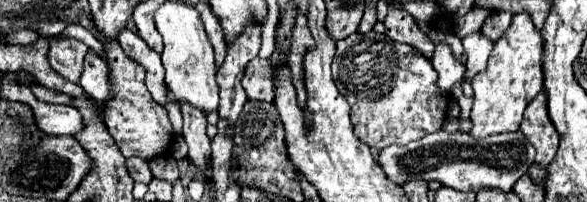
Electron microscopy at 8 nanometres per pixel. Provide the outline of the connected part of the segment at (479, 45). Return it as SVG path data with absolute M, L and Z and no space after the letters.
M481 31L471 33L471 35L463 37L461 41L463 41L465 53L467 53L467 73L465 73L463 80L465 81L473 79L479 71L487 69L487 59L489 59L493 41L487 35L483 35Z

